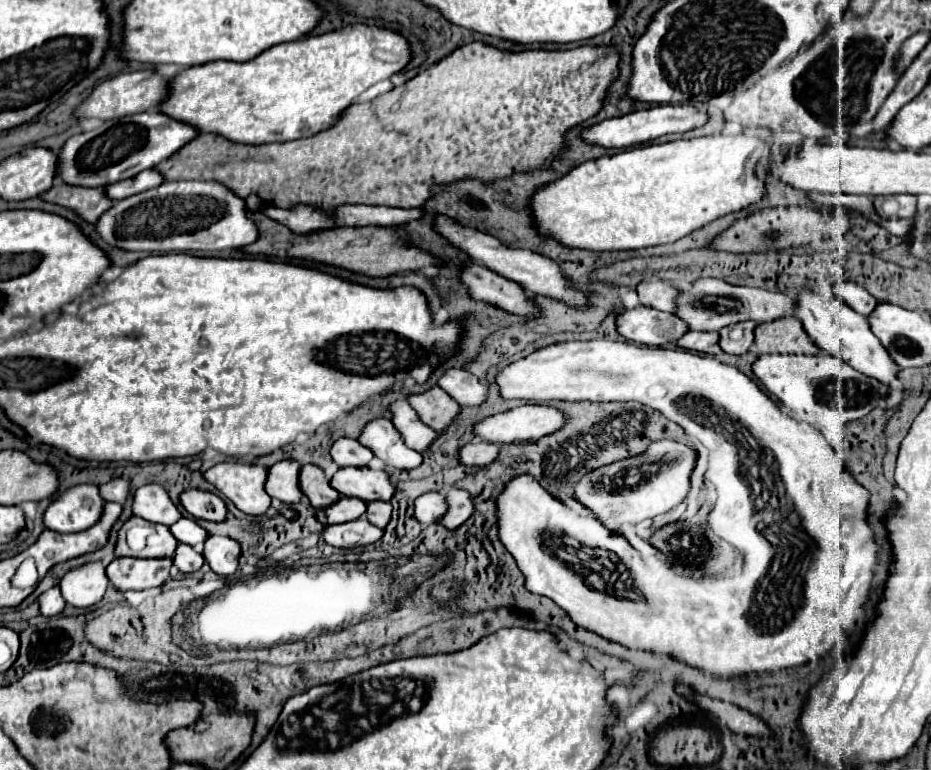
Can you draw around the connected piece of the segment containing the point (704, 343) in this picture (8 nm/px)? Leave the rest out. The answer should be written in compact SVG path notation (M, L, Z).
M686 332L680 340L678 346L684 350L694 350L694 352L704 352L704 354L722 354L718 346L718 332Z

